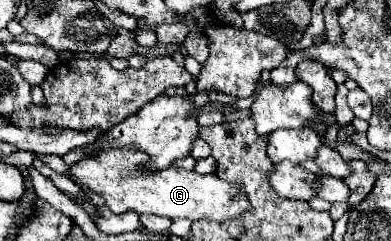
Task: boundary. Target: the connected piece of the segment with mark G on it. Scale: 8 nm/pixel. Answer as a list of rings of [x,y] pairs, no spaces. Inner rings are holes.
[[[104,149],[96,157],[86,157],[68,169],[68,177],[78,187],[88,187],[92,193],[106,201],[112,213],[124,213],[134,209],[138,213],[152,213],[160,217],[188,217],[198,219],[232,219],[248,209],[248,199],[238,185],[220,181],[216,175],[198,175],[196,171],[186,171],[170,165],[168,169],[148,169],[148,155],[138,149]]]

